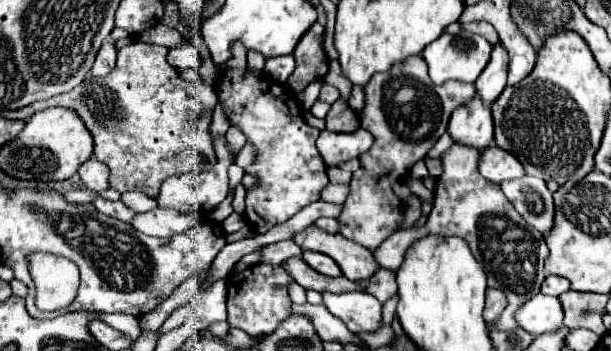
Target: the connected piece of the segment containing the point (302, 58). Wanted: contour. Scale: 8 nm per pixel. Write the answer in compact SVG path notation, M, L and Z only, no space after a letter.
M314 22L304 34L304 38L300 38L300 42L296 44L296 70L288 78L288 86L296 94L300 94L310 82L324 78L324 74L328 72L328 60L322 50L322 34L324 28Z

